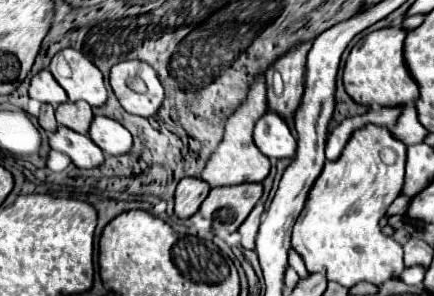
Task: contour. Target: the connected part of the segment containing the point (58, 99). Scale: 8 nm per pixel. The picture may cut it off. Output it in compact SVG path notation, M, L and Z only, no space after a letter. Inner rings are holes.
M42 70L32 78L28 94L30 94L30 98L52 104L52 106L64 104L68 100L66 92L62 90L62 86L58 86L58 82L54 80L54 76L48 70Z

